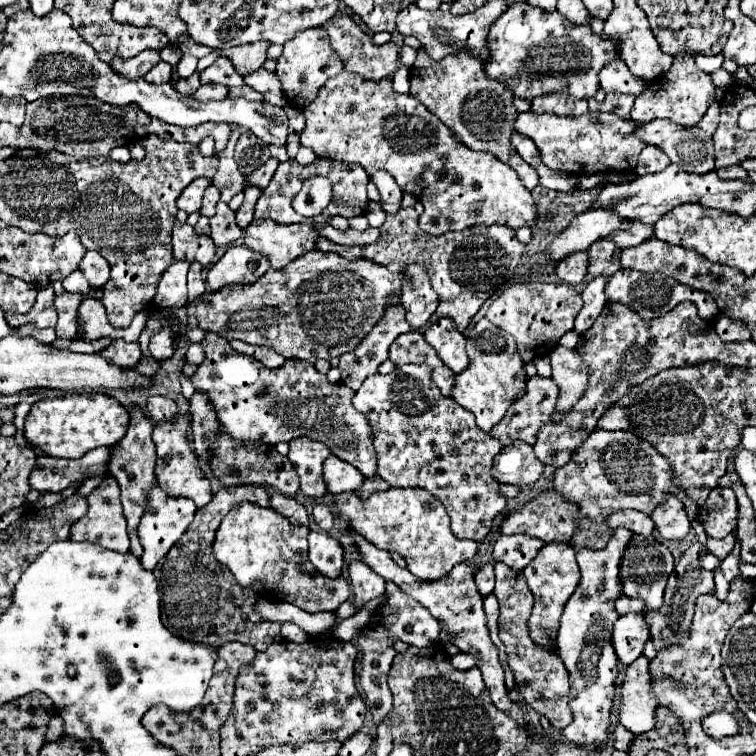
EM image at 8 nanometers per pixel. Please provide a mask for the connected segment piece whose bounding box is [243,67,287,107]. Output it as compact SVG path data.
M259 69L257 73L249 73L245 79L245 85L257 89L269 103L277 105L277 107L285 107L287 105L287 99L283 97L283 91L281 91L281 85L279 85L279 79L273 71L267 71L267 69Z

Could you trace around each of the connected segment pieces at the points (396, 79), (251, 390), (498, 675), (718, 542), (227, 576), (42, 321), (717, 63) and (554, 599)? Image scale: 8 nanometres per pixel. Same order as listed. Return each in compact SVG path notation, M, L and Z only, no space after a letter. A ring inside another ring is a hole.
M399 67L393 75L393 89L397 93L409 93L409 79L411 79L409 67Z
M207 333L201 345L205 347L205 361L191 379L197 391L209 393L217 419L231 437L241 441L263 441L267 445L309 437L325 443L335 457L351 463L365 477L377 475L371 425L367 417L353 407L351 399L355 393L347 389L347 385L329 383L311 363L299 359L287 359L283 367L267 369L259 361L235 353L229 341L215 333ZM261 387L269 387L269 393L263 397L257 395Z
M355 533L355 543L359 547L359 551L363 553L363 563L369 565L375 573L379 573L385 581L393 581L395 585L399 585L405 593L409 593L415 601L419 601L439 623L447 625L447 633L451 633L451 637L455 637L453 645L461 651L461 653L471 653L471 655L477 655L479 657L479 671L483 675L483 681L491 693L491 699L493 699L493 705L507 713L509 717L517 719L517 723L531 731L531 727L525 725L523 721L523 711L517 703L513 703L507 695L507 689L505 689L505 681L503 681L503 669L499 665L499 659L497 659L497 649L495 645L491 643L491 637L489 637L489 629L487 629L487 621L485 621L485 611L483 611L483 595L479 593L475 581L473 581L473 569L471 565L467 563L459 563L455 565L455 569L451 569L451 573L447 577L443 577L443 581L419 581L415 575L409 573L409 569L401 569L387 551L383 549L377 549L375 545L367 543L365 537L357 535Z
M731 533L731 535L725 537L725 539L707 539L707 549L709 549L709 553L713 553L715 557L723 559L723 557L733 549L733 543L735 543L735 535Z
M241 485L241 487L221 487L211 503L207 507L197 509L195 519L191 523L191 529L187 529L187 533L183 533L183 537L171 547L171 551L167 553L167 557L163 557L163 561L159 561L159 565L155 567L155 577L159 581L159 589L161 589L161 617L163 617L163 625L167 625L167 629L171 629L171 633L175 633L175 637L187 637L189 641L203 641L209 645L223 645L227 641L239 641L245 645L255 647L257 651L267 649L271 643L275 641L283 641L281 639L281 625L261 619L261 615L255 613L255 603L259 599L259 595L253 589L247 589L243 585L239 585L235 581L235 577L231 577L231 571L223 565L219 565L219 561L213 555L213 541L215 541L215 531L219 529L223 517L233 509L233 505L239 505L241 501L249 501L261 507L269 507L269 495L265 487L251 487L251 485Z
M51 285L41 287L39 293L37 293L37 303L33 305L29 313L5 313L5 319L9 323L9 327L17 329L25 323L33 323L39 329L41 327L53 327L57 323L57 313L55 313L55 307L53 307L53 299L55 299L53 287Z
M695 55L695 61L697 61L697 67L701 67L707 73L713 73L713 71L717 71L721 67L721 55L715 55L715 57Z
M547 543L539 555L523 569L525 579L529 583L529 589L533 593L533 613L529 617L529 635L533 641L547 649L549 653L555 651L555 637L557 637L557 627L559 627L559 617L563 613L563 607L567 599L573 595L577 583L579 583L579 567L575 561L575 549L569 543Z

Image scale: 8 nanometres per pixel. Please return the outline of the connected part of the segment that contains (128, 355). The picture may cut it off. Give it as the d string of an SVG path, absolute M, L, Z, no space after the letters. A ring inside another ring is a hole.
M113 341L99 355L107 357L109 361L113 361L117 367L135 367L141 361L139 345L127 343L127 341Z

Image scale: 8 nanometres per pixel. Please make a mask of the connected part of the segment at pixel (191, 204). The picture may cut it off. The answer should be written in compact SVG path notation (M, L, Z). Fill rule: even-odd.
M195 179L177 199L177 207L183 209L185 213L193 213L201 209L201 199L203 199L203 191L207 189L209 181L207 179Z

